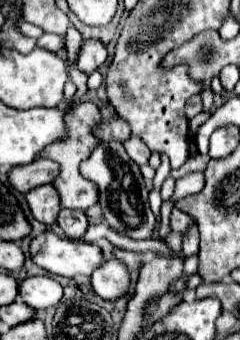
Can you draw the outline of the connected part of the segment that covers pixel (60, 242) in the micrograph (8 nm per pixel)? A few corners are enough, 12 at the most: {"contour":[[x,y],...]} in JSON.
{"contour":[[46,229],[30,241],[38,267],[62,277],[90,275],[96,245]]}

